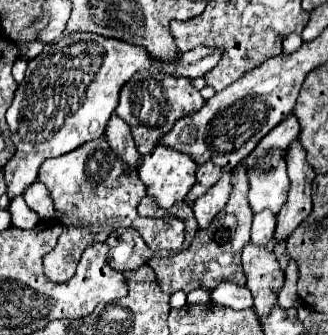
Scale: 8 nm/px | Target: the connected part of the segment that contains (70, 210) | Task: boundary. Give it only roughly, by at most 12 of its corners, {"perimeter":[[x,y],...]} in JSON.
{"perimeter":[[104,137],[46,159],[64,225],[44,275],[66,283],[118,227],[178,251],[178,217],[138,215],[146,187]]}

